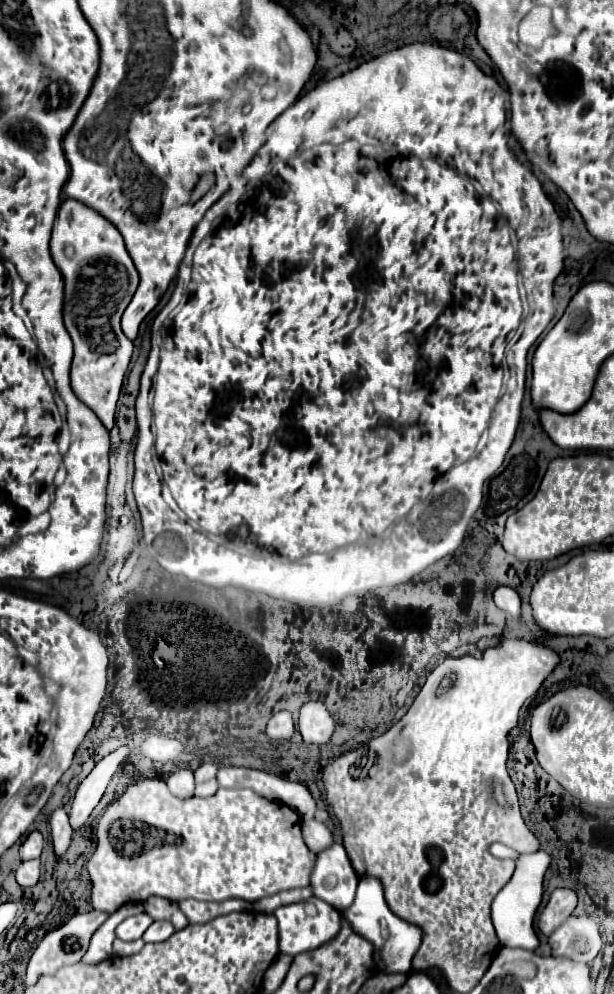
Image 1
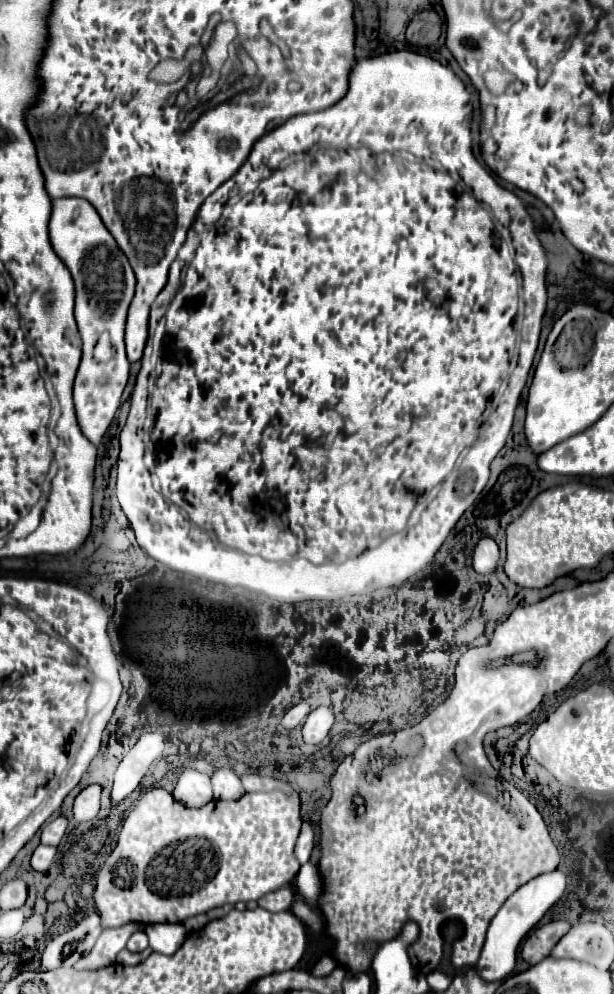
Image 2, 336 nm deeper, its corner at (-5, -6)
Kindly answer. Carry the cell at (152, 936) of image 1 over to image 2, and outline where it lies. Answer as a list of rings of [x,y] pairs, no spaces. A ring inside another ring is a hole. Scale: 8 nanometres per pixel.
[[[149,924],[145,928],[149,936],[149,946],[159,954],[175,954],[187,938],[187,930],[181,924]]]

